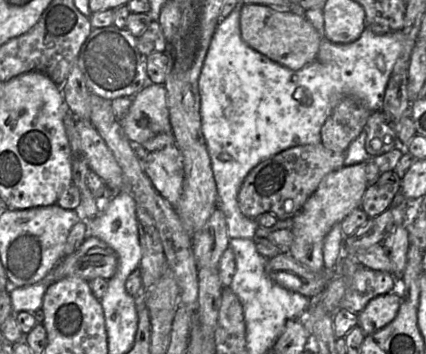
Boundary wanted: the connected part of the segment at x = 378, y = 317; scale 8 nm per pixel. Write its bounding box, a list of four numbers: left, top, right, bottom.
[358,292,401,335]

